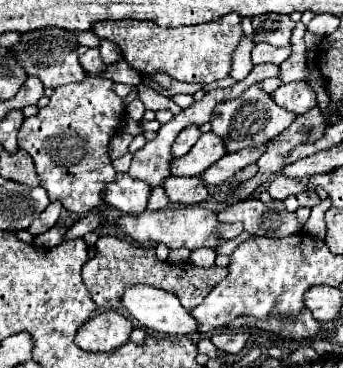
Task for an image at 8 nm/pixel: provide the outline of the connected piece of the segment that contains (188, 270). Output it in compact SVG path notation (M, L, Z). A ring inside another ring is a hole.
M102 236L96 242L96 256L90 258L82 266L82 280L86 288L92 294L92 300L96 302L98 308L104 310L118 310L122 292L126 286L134 284L150 284L156 288L162 288L166 292L172 292L178 296L180 304L190 310L202 304L202 300L210 294L210 290L224 280L228 274L226 268L220 266L210 266L210 268L198 268L194 264L182 262L182 264L170 264L170 262L160 262L156 258L154 246L138 246L136 242L120 240L114 236Z

